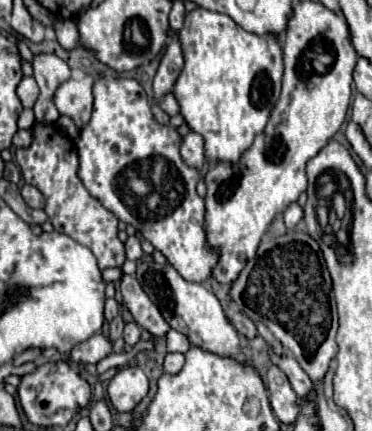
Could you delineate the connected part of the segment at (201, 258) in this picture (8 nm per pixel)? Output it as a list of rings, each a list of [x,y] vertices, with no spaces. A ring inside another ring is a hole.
[[[100,78],[94,84],[94,110],[90,122],[80,130],[78,152],[78,178],[84,182],[86,190],[102,202],[120,222],[134,226],[142,238],[146,238],[156,250],[160,250],[166,260],[190,282],[204,282],[212,268],[216,266],[218,252],[208,248],[204,234],[204,200],[196,194],[196,184],[200,172],[188,168],[180,158],[182,138],[170,126],[160,126],[146,100],[146,92],[134,78]]]

